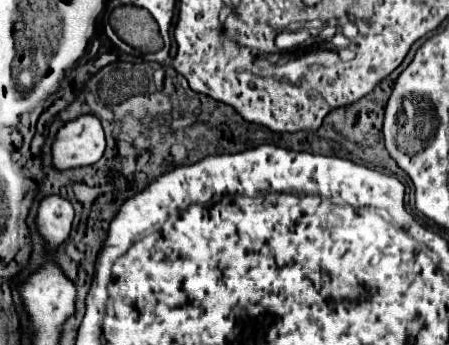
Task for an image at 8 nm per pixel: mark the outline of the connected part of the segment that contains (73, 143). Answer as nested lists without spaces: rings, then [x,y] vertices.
[[[79,115],[57,131],[51,145],[51,163],[57,171],[93,165],[101,159],[103,151],[105,135],[101,121],[95,115]]]

